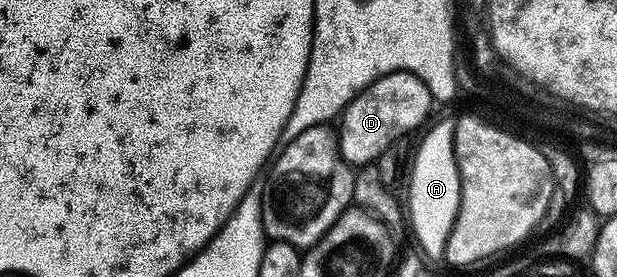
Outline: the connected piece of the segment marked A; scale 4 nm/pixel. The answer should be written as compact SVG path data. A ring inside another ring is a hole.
M453 119L438 120L434 125L432 124L421 133L418 140L416 166L412 166L412 182L408 197L408 203L410 203L410 208L408 204L408 224L410 220L410 228L418 239L417 247L426 256L430 254L438 256L444 248L442 244L448 242L452 234L452 226L456 222L462 189L458 159L454 153L455 121Z

